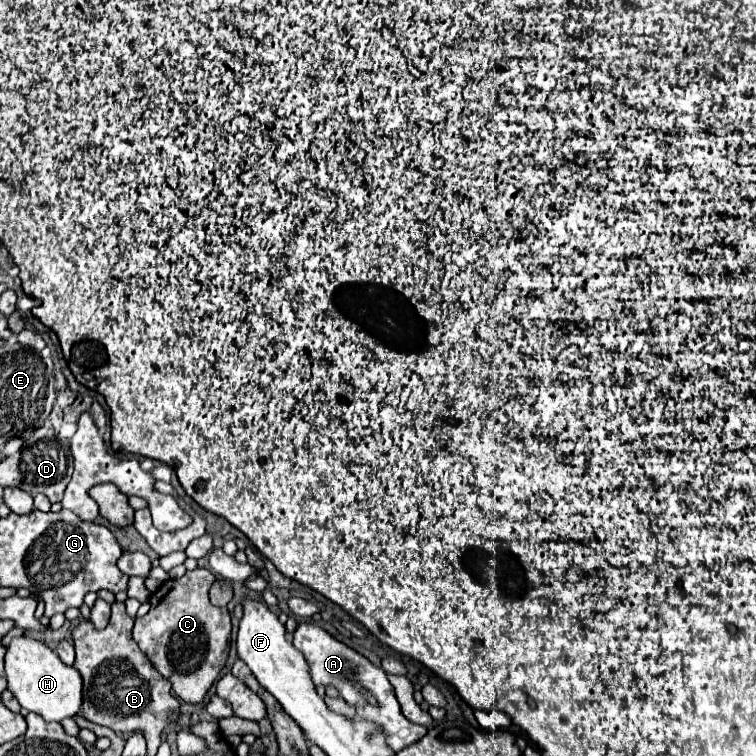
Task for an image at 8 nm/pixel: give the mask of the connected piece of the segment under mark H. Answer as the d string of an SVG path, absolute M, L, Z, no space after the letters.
M20 636L14 638L4 656L4 676L8 680L8 690L28 712L40 714L48 722L60 722L78 714L82 704L82 678L72 666L62 664L58 654L50 650L44 642Z

